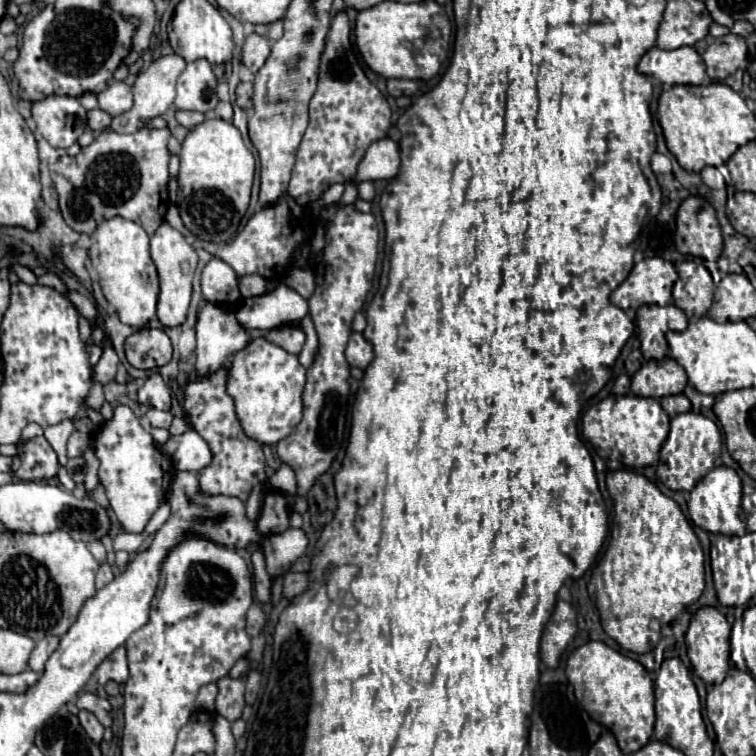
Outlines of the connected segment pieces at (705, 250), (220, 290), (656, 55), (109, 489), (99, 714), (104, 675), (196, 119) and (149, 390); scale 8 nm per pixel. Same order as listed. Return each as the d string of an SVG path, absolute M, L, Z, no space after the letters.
M689 195L677 209L677 251L705 261L717 261L723 251L721 227L713 205L701 195Z
M213 257L205 265L201 275L201 287L203 287L205 301L225 305L229 309L237 309L241 305L239 279L223 259Z
M653 47L643 55L637 69L669 86L701 85L705 79L705 63L693 47L679 47L673 51Z
M121 405L121 407L115 407L113 411L113 417L109 421L105 421L97 433L93 433L93 439L91 439L91 447L99 459L99 481L101 485L105 487L105 493L107 493L107 499L111 503L111 509L115 511L117 519L121 521L123 529L127 533L141 533L145 529L145 525L149 523L151 515L157 511L161 499L165 499L167 491L169 491L169 485L171 485L171 479L173 479L173 467L171 467L171 461L157 449L151 433L147 433L137 415Z
M83 693L77 701L79 709L87 709L91 713L95 713L95 717L101 721L103 727L111 727L113 719L111 719L111 705L107 699L101 699L93 693Z
M117 647L99 667L97 667L97 679L101 685L107 681L117 681L125 683L129 677L129 667L127 667L127 653L125 647Z
M177 111L177 113L175 113L175 119L177 119L183 127L191 129L191 127L199 125L199 123L205 119L205 115L199 113L199 111Z
M153 373L139 389L139 403L155 409L171 409L171 393L159 373Z

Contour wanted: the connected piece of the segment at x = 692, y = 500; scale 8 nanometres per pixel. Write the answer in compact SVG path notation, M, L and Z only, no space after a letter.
M715 467L709 471L689 493L689 517L691 521L709 531L709 533L723 533L723 535L745 535L745 513L741 509L741 479L731 467Z

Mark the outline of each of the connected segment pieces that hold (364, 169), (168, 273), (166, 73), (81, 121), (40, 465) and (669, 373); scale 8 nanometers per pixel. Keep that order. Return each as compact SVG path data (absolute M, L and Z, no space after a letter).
M379 139L371 143L363 161L357 167L353 183L361 181L377 181L377 179L393 179L399 173L399 145L391 139Z
M163 221L155 231L155 235L151 237L151 259L157 267L161 285L157 299L157 317L165 327L179 327L187 319L187 309L191 301L191 281L197 267L197 253L177 229L173 229L167 221Z
M171 53L171 55L165 55L165 57L155 59L145 71L141 71L141 73L137 75L135 85L133 85L133 97L135 97L133 107L131 107L127 113L119 115L119 117L113 117L111 129L113 129L115 133L135 133L135 131L143 129L149 119L153 119L153 117L157 117L157 115L163 115L163 113L171 107L171 103L173 103L173 99L175 99L175 81L177 81L177 77L183 73L183 67L185 67L185 65L187 65L187 63L185 63L183 57Z
M45 97L43 101L33 103L31 113L35 131L53 147L71 147L87 127L87 111L75 97Z
M33 437L17 445L21 467L15 471L15 477L21 481L41 481L57 475L59 463L57 453L47 443L45 437Z
M673 357L659 361L647 361L631 379L631 391L639 397L667 397L683 393L687 385L687 373Z

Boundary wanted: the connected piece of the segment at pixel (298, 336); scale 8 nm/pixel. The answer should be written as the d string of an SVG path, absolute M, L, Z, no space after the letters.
M283 325L279 329L273 329L267 333L267 341L283 347L285 351L299 355L299 351L303 349L305 343L305 333L301 331L299 325Z

